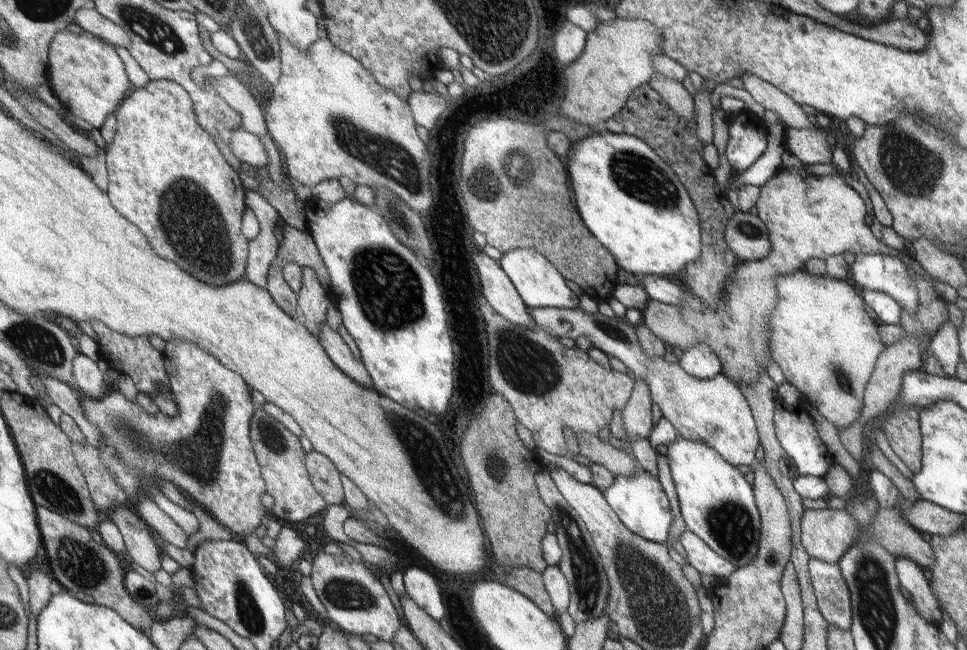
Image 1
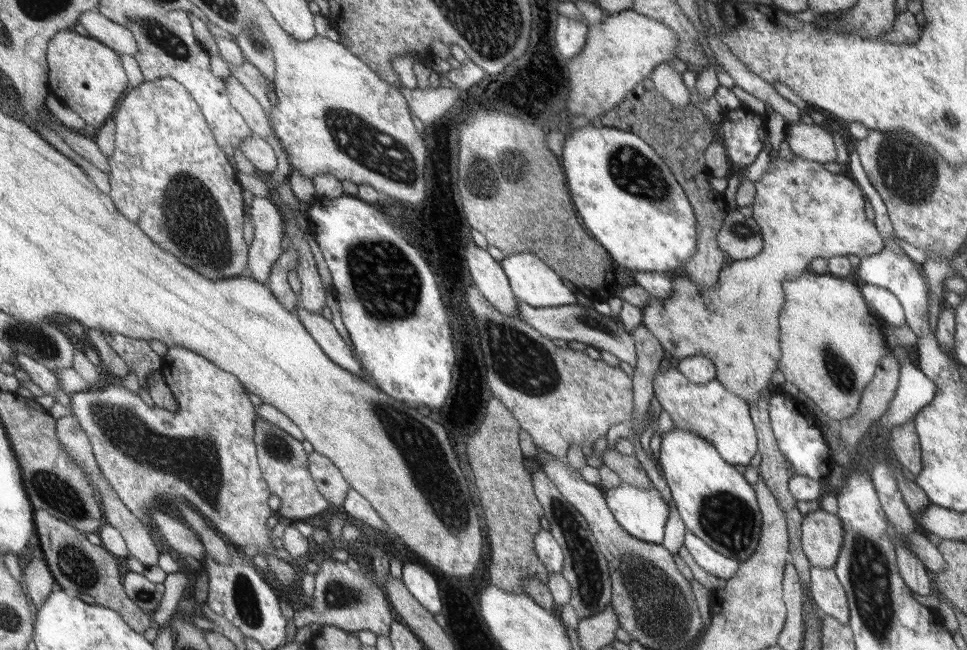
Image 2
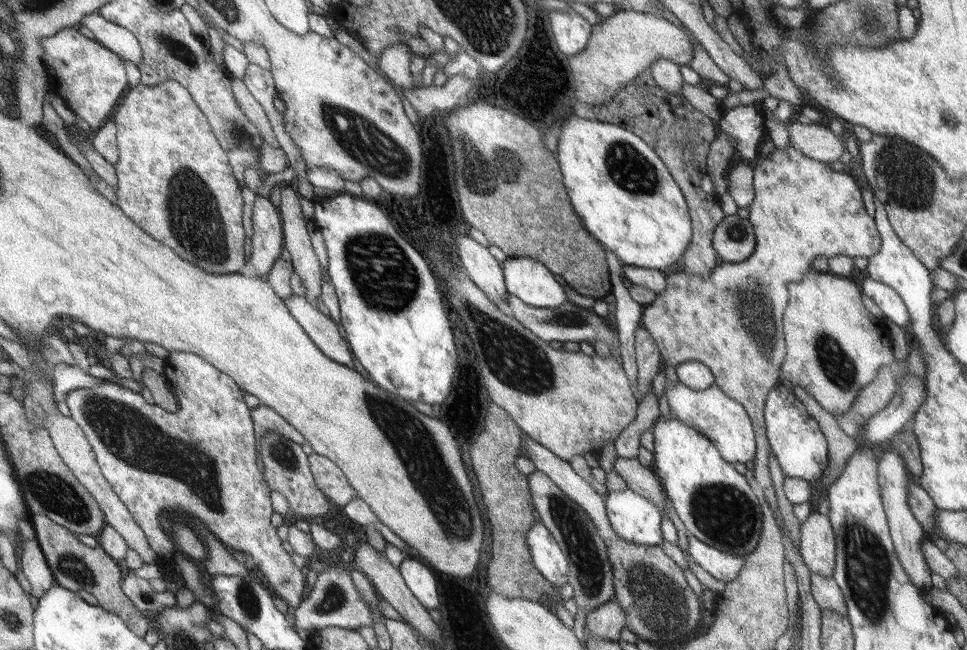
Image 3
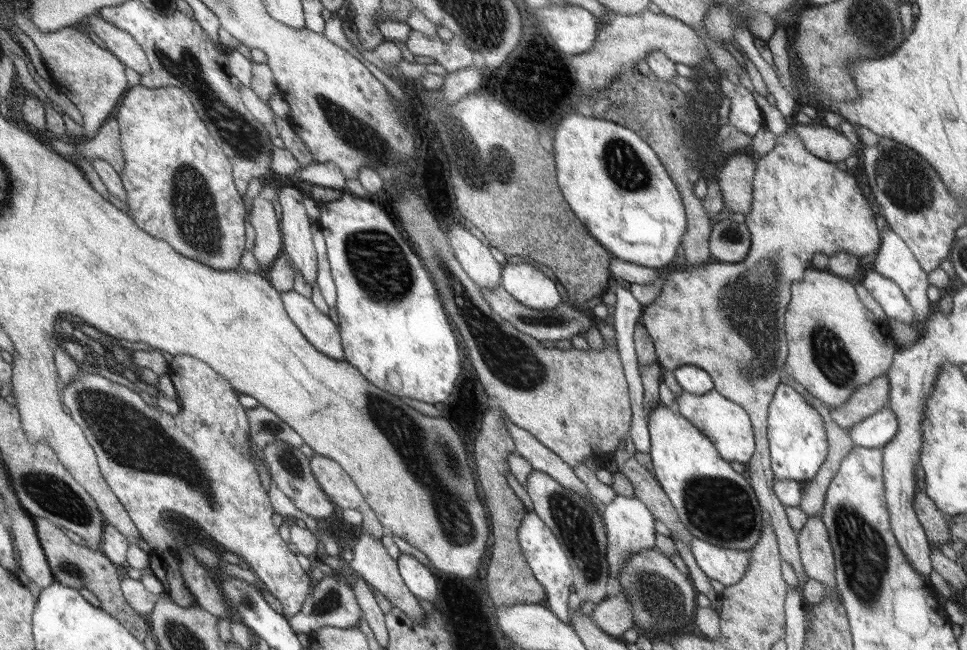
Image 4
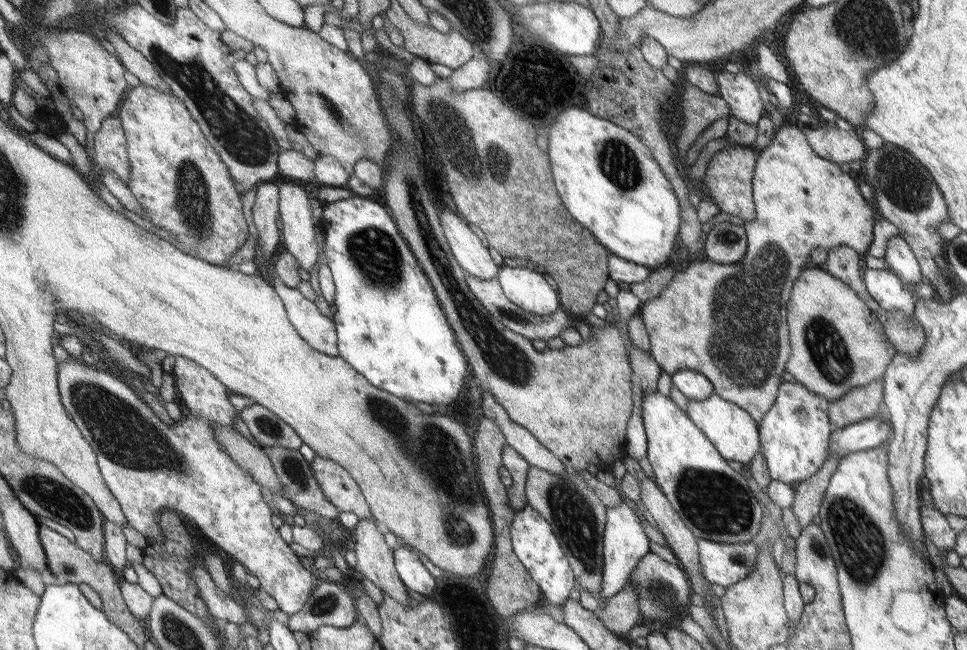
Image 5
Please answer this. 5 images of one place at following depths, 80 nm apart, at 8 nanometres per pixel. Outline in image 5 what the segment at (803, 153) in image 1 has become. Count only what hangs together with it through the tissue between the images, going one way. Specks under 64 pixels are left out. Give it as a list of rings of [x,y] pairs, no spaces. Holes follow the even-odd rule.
[[[808,125],[800,126],[800,129],[806,140],[811,140],[811,148],[815,148],[819,156],[827,156],[828,161],[835,161],[835,164],[861,160],[863,154],[867,152],[858,129],[846,131],[827,126],[812,130]]]

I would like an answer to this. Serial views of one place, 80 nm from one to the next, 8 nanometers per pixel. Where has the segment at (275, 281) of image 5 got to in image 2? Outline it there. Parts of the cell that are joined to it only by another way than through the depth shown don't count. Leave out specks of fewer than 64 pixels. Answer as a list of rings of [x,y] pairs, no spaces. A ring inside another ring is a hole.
[[[297,305],[297,312],[293,313],[299,317],[301,325],[305,331],[313,338],[319,349],[339,368],[361,377],[364,372],[357,360],[351,354],[351,348],[345,344],[341,336],[337,334],[333,324],[329,320],[324,320],[320,314],[307,312]]]

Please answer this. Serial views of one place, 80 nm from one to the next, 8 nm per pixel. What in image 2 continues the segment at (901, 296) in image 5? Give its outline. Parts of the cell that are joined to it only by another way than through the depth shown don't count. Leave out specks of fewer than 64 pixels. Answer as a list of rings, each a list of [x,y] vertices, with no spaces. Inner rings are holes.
[[[865,284],[862,288],[862,298],[884,323],[893,327],[901,327],[905,324],[905,313],[902,306],[898,298],[889,290],[873,284]]]

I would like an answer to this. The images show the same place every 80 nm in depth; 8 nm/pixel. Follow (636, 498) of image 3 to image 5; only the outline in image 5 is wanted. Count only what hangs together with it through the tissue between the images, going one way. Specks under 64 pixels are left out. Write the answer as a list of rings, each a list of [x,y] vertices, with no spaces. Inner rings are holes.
[[[624,501],[615,508],[606,509],[606,524],[602,534],[603,577],[597,596],[598,607],[603,605],[606,598],[618,594],[627,585],[628,578],[631,577],[640,559],[649,552],[647,541],[648,538],[643,532],[636,512],[633,512]]]

